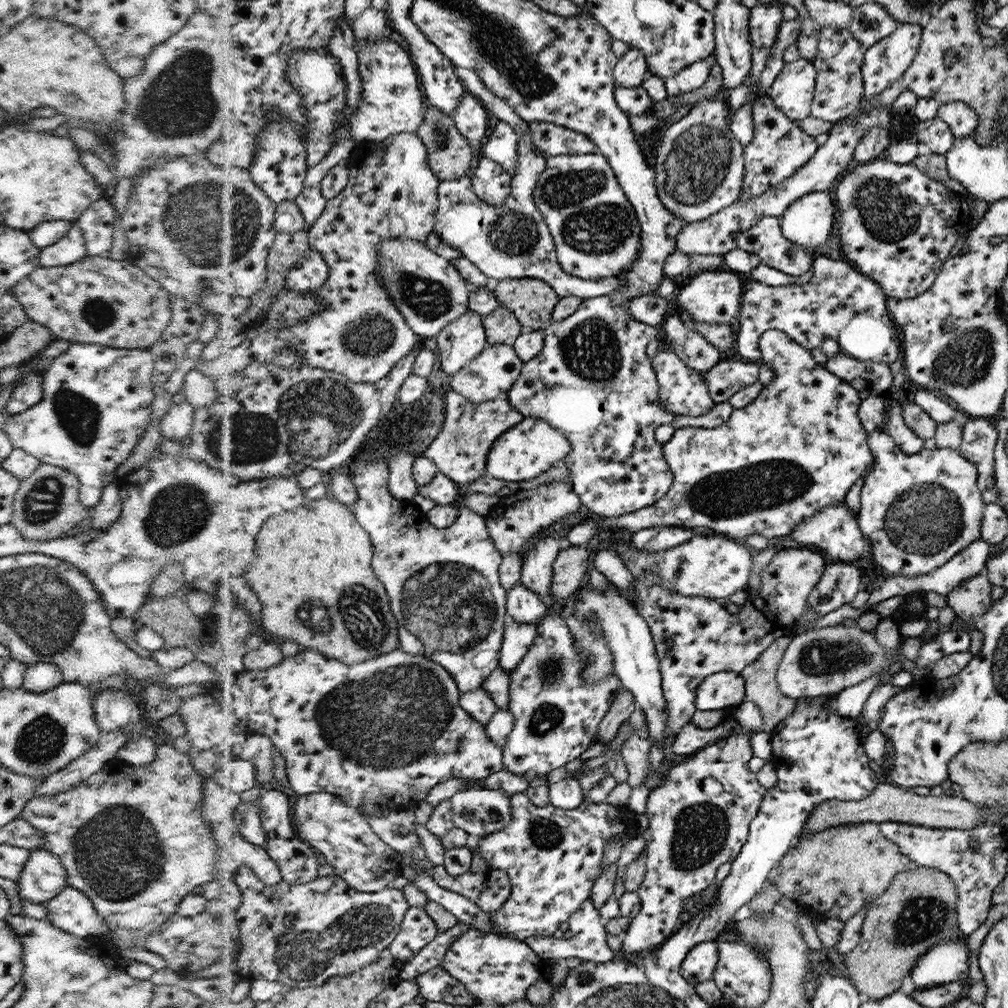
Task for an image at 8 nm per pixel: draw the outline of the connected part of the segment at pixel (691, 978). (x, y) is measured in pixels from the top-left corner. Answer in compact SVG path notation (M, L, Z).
M715 941L702 942L690 950L684 960L684 977L693 985L713 980L718 964L719 944Z

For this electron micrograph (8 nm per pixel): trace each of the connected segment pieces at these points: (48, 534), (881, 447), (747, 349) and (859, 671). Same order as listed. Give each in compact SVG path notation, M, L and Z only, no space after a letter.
M53 464L40 466L24 480L16 491L11 523L26 540L52 540L72 532L74 526L90 515L79 499L80 481L75 474Z
M883 430L871 432L869 444L875 458L875 466L863 483L861 509L857 521L874 548L875 565L885 575L906 579L930 575L981 538L986 502L978 485L977 466L972 461L957 449L949 448L922 449L911 455L902 451Z
M824 255L816 256L813 259L812 269L811 279L801 285L774 286L749 279L746 283L739 324L734 327L735 351L738 351L745 359L760 364L760 384L770 384L775 379L775 370L771 366L760 363L762 361L760 338L770 329L785 332L792 340L797 341L798 344L810 351L813 348L820 348L824 338L832 338L839 344L844 355L858 361L871 361L889 365L900 356L898 330L888 316L886 295L880 284L872 282L872 277L867 277L865 273L860 274L860 271L856 270L856 267L845 259L836 260Z
M836 624L836 626L826 626L826 628L818 628L816 630L804 631L794 634L789 638L789 644L784 650L782 660L780 661L775 680L783 696L789 700L798 700L808 697L832 697L838 695L842 690L846 690L850 686L854 686L862 681L874 676L874 674L884 674L889 679L901 668L901 658L905 657L903 653L902 639L904 636L900 635L900 643L896 645L895 649L888 649L883 647L877 639L876 630L868 632L859 626L843 626Z

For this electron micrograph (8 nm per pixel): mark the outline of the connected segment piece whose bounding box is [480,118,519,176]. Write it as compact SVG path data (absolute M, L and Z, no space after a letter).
M496 118L494 129L488 133L488 141L481 147L480 154L501 164L510 176L517 174L518 135L513 126Z

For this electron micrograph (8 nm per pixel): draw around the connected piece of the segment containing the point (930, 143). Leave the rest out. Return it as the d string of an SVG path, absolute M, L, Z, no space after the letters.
M938 116L926 121L919 121L915 125L915 129L918 142L925 144L931 153L938 155L944 155L950 150L955 140L949 124Z

